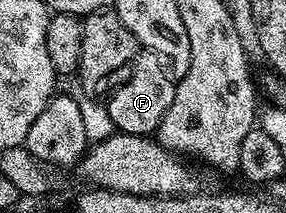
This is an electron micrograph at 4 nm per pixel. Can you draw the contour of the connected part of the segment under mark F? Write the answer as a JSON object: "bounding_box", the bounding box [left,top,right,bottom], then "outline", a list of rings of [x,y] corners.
{"bounding_box":[106,49,176,135],"outline":[[[140,49],[129,80],[112,90],[106,99],[107,118],[115,125],[112,127],[120,134],[154,135],[161,120],[165,120],[165,112],[169,112],[169,104],[173,104],[175,84],[176,79],[169,73],[164,59],[157,52]]]}

